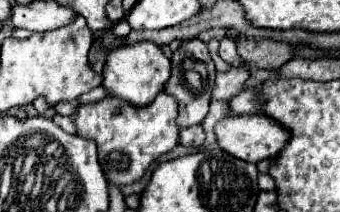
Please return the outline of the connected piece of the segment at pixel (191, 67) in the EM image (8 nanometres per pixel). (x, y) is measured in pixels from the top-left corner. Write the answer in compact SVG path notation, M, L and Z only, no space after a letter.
M189 40L171 56L171 78L165 84L165 92L177 98L177 104L179 104L177 126L179 128L195 126L205 120L205 116L209 112L213 82L215 82L215 64L207 52L205 42Z

